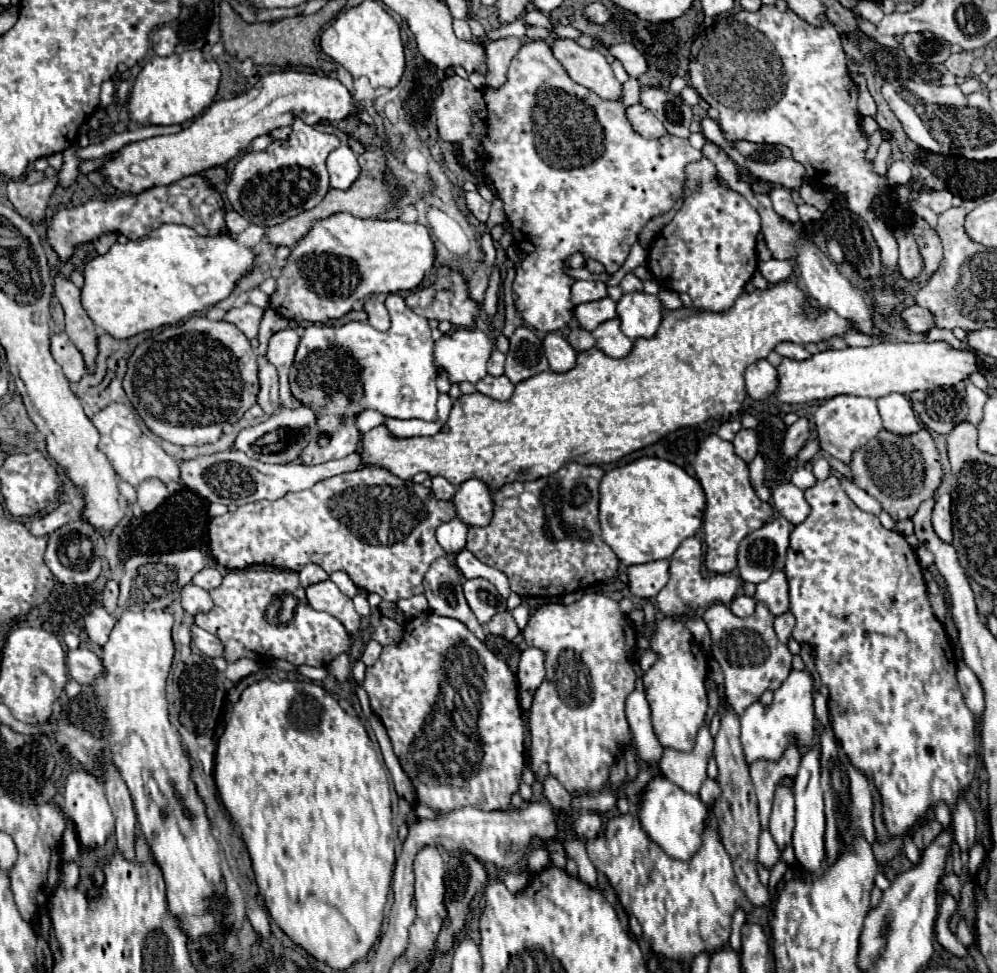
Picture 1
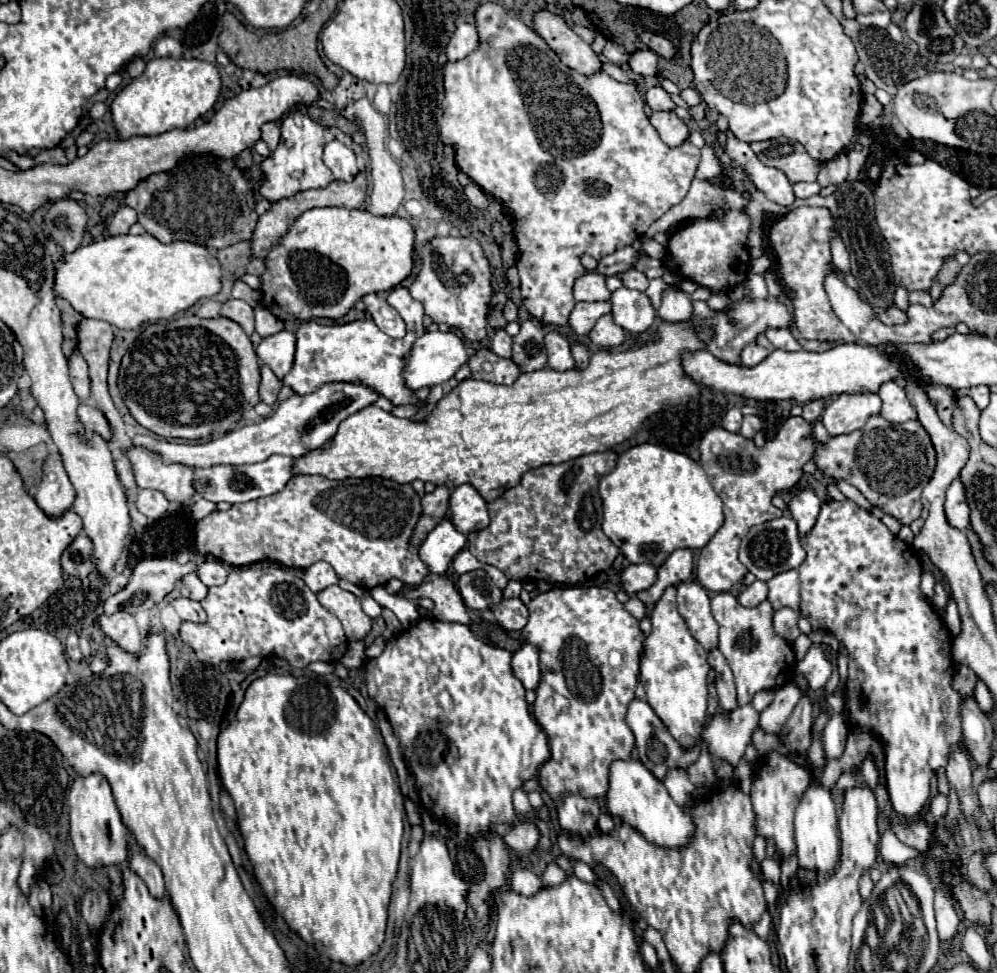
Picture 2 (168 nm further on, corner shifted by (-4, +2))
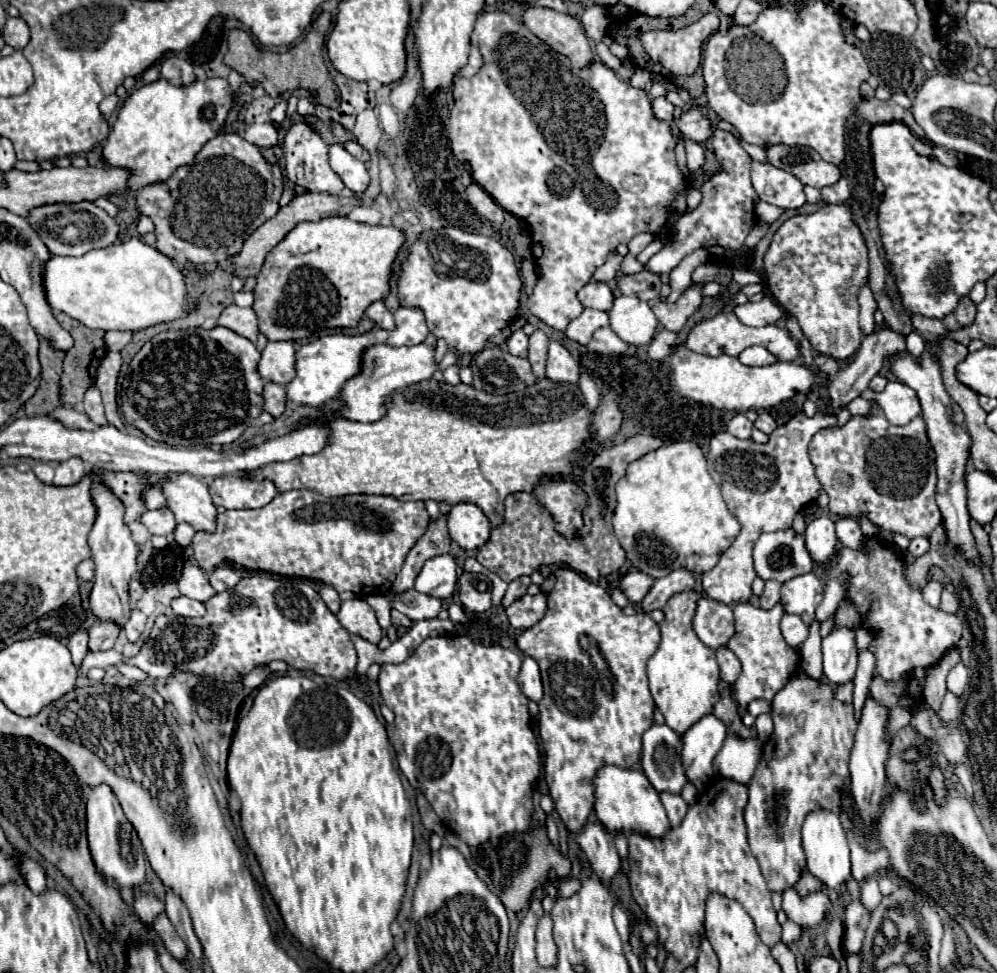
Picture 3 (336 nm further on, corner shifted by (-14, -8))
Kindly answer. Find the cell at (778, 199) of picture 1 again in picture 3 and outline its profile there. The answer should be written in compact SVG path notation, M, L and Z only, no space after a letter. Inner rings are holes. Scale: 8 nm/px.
M752 162L752 186L760 200L784 210L796 210L806 202L802 182L794 174L784 172L772 164Z

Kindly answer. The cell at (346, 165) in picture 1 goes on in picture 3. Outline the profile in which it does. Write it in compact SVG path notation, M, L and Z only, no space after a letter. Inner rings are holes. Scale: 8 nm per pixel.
M332 144L330 146L328 162L330 162L330 168L342 178L346 188L350 188L358 194L366 190L366 186L370 182L366 166L360 160L356 160L350 152L346 152L342 148L342 144Z

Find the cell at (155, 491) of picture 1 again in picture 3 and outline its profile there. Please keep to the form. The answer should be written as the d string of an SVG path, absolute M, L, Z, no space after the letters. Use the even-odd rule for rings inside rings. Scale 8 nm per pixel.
M148 510L142 514L140 522L154 536L168 536L176 528L176 520L174 520L174 514L170 510Z

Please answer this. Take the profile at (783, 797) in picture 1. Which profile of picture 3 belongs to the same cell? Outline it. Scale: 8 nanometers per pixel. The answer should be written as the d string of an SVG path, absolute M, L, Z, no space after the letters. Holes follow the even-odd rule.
M798 670L788 678L782 690L776 692L776 696L770 702L770 716L774 720L774 732L770 740L762 748L760 762L756 766L756 772L752 780L748 782L748 802L744 808L744 824L748 834L748 844L752 854L758 858L762 874L768 882L768 888L772 892L786 892L788 888L794 888L794 884L800 880L806 858L802 850L800 830L802 822L808 812L824 808L824 810L836 810L836 814L846 812L852 820L856 816L854 802L850 798L850 750L854 744L854 732L858 726L858 720L854 716L854 706L840 702L834 694L834 688L824 680L810 678L804 670Z

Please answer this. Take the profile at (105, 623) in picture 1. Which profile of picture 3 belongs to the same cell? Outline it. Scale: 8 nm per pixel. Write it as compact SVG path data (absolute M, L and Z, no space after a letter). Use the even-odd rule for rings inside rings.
M134 608L128 624L124 626L124 632L126 632L130 642L138 640L138 636L144 632L144 624L146 624L146 614L142 614L138 608Z

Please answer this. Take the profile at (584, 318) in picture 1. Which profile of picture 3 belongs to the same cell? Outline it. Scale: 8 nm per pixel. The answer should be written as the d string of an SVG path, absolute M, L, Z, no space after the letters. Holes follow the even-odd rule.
M584 308L584 312L574 318L568 328L566 328L566 336L578 344L588 344L594 330L608 326L608 314L600 312L600 310L592 310L592 308Z

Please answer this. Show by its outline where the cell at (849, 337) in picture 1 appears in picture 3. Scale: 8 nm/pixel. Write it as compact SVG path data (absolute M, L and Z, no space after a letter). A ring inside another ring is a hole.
M824 204L814 214L788 218L764 256L770 296L794 316L812 348L834 360L846 360L862 344L858 292L868 282L868 248L848 204Z

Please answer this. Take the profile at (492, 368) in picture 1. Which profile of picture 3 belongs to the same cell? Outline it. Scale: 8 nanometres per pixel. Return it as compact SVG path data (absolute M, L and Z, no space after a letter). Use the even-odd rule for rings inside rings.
M516 330L510 338L508 338L508 352L520 358L528 356L528 336L522 330Z

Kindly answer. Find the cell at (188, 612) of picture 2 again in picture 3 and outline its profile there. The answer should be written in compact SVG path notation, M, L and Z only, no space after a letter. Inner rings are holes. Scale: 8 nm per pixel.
M178 596L172 600L172 610L180 616L204 616L206 614L206 608L202 602L198 600L192 600L192 598L186 598L186 596Z

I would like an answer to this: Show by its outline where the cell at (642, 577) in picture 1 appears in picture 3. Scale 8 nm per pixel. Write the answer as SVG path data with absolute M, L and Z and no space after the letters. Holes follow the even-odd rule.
M634 570L634 572L628 572L620 580L620 588L622 588L624 596L628 598L628 602L638 604L640 598L644 598L644 594L652 588L652 582L654 582L654 578L650 578L648 574Z

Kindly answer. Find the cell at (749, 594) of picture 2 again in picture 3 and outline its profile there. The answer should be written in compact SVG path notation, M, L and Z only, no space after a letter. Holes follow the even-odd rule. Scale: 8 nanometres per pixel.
M768 580L766 582L766 588L764 588L764 594L760 596L760 608L768 610L772 608L776 602L780 602L780 582L776 580Z

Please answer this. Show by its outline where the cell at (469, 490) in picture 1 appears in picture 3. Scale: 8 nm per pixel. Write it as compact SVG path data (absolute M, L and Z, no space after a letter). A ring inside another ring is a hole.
M456 504L446 516L452 542L462 550L476 550L490 538L490 522L474 504Z

